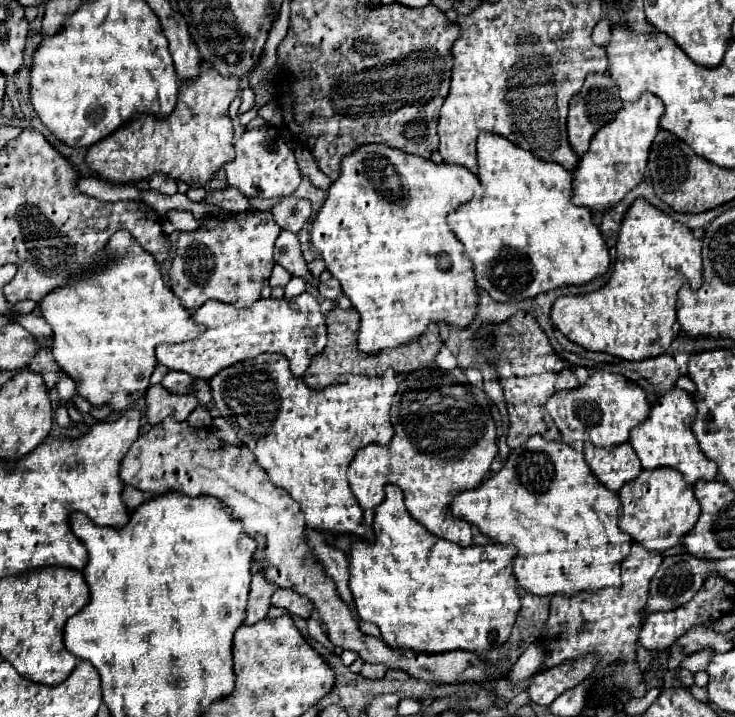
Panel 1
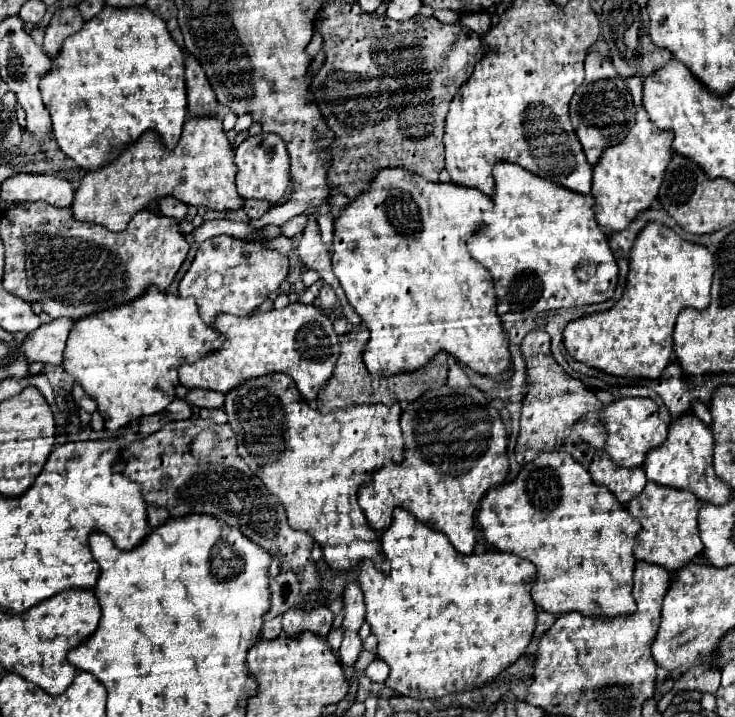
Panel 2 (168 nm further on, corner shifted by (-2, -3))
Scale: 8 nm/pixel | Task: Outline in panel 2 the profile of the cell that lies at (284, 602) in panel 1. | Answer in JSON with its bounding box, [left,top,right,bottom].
[282,603,332,637]

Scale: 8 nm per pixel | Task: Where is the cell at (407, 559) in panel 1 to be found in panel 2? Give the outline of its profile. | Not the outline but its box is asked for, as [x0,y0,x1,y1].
[358,509,536,697]

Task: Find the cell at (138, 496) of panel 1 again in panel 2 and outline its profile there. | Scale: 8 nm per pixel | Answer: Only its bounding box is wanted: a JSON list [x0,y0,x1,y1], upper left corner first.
[148,505,170,527]

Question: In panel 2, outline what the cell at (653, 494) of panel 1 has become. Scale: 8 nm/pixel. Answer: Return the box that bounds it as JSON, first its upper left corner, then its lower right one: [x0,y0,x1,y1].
[626,483,702,571]

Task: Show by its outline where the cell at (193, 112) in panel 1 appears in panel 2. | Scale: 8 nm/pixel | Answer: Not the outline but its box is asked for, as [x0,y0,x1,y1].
[72,113,242,231]

